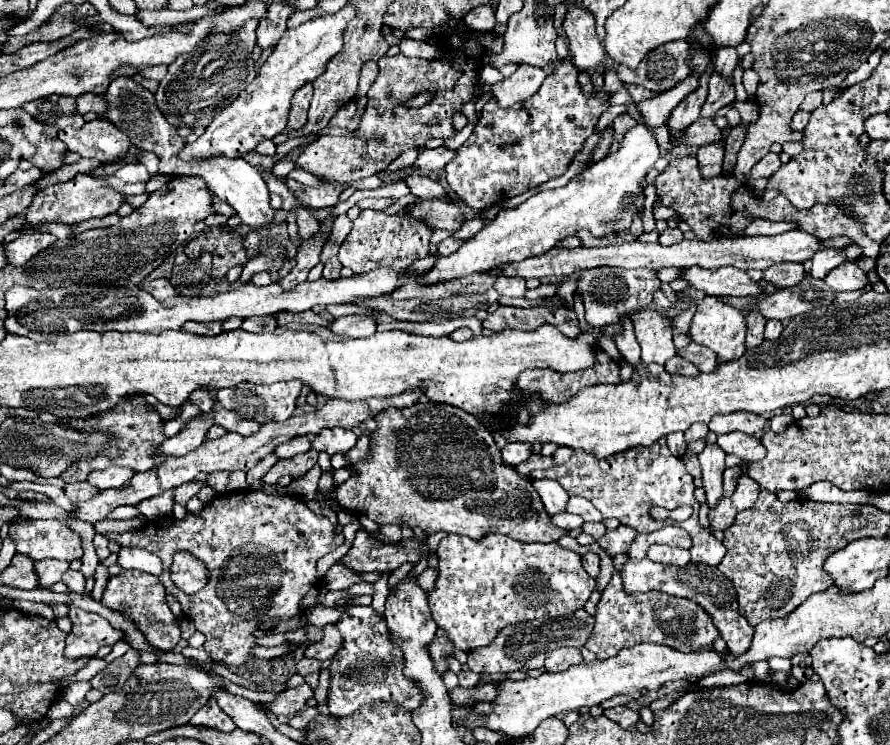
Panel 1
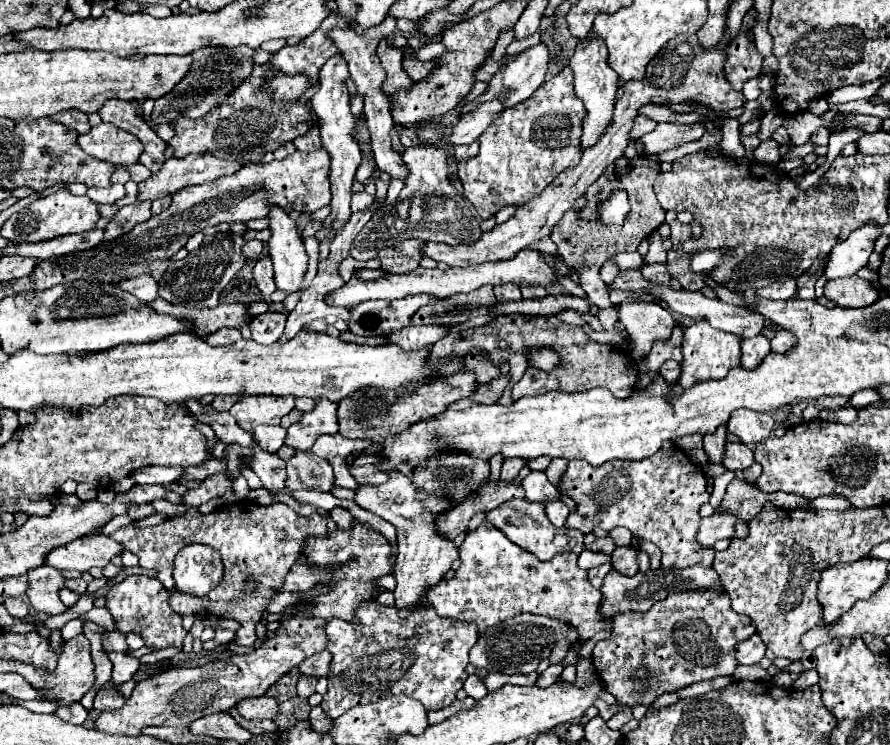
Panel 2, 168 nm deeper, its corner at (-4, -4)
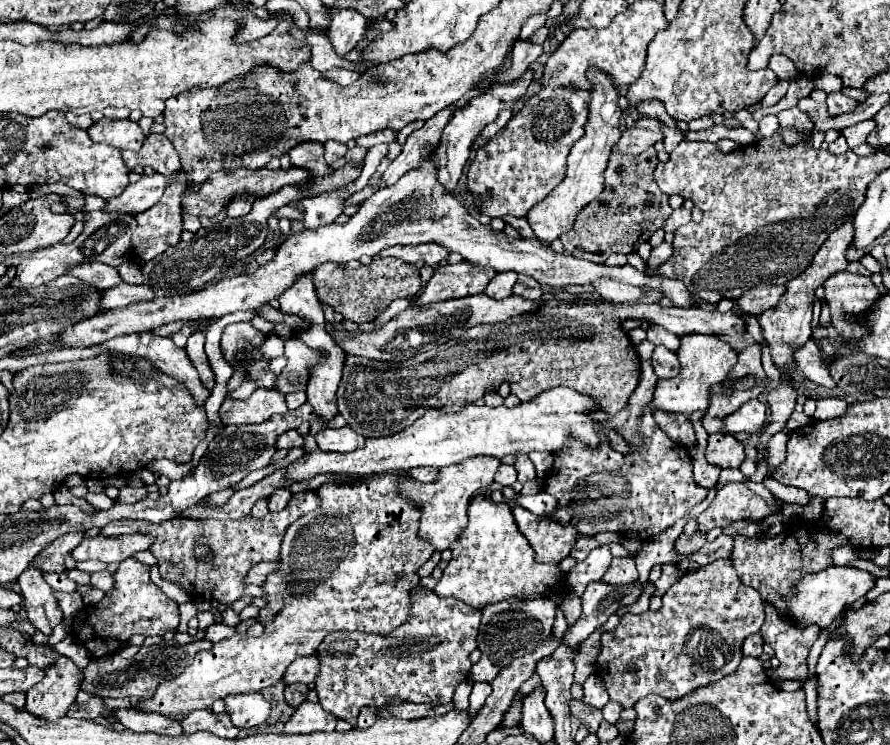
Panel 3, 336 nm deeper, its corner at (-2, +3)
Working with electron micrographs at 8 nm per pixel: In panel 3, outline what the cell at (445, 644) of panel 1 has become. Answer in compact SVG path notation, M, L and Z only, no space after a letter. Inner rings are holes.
M420 585L410 591L410 605L412 609L408 621L404 621L402 627L396 627L388 635L374 635L362 631L332 631L324 637L318 647L320 675L316 681L318 703L324 711L346 721L354 721L362 705L380 707L396 695L410 703L442 705L452 701L456 685L470 675L472 663L468 655L476 649L480 611L466 603L458 603L458 599L438 599L430 589Z

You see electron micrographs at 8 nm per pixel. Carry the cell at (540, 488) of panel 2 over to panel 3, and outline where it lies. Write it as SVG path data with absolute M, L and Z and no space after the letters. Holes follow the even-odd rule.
M518 455L518 461L514 463L516 471L518 471L518 481L520 483L526 483L526 481L532 481L536 479L536 467L534 463L528 459L528 455Z

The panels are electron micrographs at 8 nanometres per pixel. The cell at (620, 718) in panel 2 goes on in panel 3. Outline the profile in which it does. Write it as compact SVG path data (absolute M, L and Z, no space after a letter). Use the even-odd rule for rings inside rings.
M608 701L608 703L606 703L606 707L602 709L604 719L606 719L608 723L616 723L616 721L618 721L618 717L620 717L620 711L622 711L622 705L620 705L620 703L616 703L616 701Z

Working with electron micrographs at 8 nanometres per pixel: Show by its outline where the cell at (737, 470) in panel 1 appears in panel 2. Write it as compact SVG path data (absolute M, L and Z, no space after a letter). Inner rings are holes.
M736 478L734 482L728 484L726 494L718 506L718 512L726 512L744 522L750 522L760 514L760 510L768 500L770 500L770 494Z

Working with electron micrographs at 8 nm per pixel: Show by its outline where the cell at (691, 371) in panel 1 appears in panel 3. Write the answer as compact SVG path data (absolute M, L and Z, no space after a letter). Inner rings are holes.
M656 347L654 355L652 355L652 367L658 375L658 379L668 379L678 375L680 371L680 363L676 359L676 353L666 349L666 347Z

